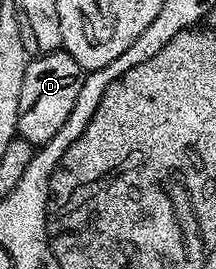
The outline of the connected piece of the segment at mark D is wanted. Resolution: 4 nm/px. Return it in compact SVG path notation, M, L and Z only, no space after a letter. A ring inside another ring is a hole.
M65 49L31 58L26 64L24 85L20 85L17 134L35 145L52 141L80 97L83 78L82 66Z

